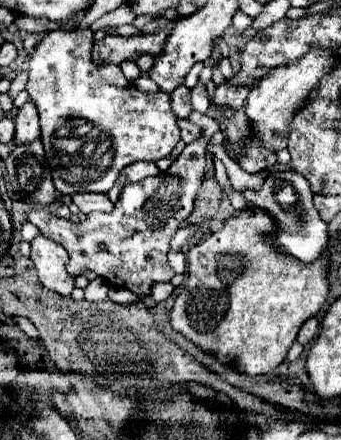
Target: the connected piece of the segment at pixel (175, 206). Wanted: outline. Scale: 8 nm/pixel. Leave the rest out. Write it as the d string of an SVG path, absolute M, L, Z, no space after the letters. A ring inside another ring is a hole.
M203 143L187 145L167 171L125 185L111 213L89 213L85 221L71 223L69 219L59 219L45 207L35 207L27 211L27 221L33 223L41 235L69 251L67 273L71 277L93 271L109 285L125 287L139 297L147 297L155 283L171 281L175 275L167 263L167 251L179 225L193 211L193 199L203 181L205 155Z

